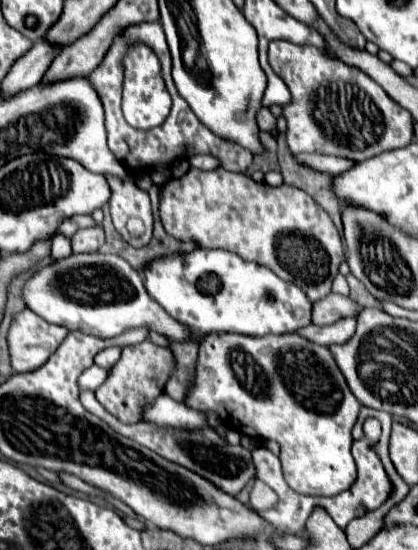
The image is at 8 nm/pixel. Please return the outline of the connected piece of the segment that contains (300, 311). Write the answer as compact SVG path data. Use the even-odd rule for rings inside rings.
M195 249L185 255L159 257L145 271L145 287L175 321L201 335L243 333L263 337L269 333L293 333L311 323L313 303L303 289L279 279L271 269L243 261L225 249Z

